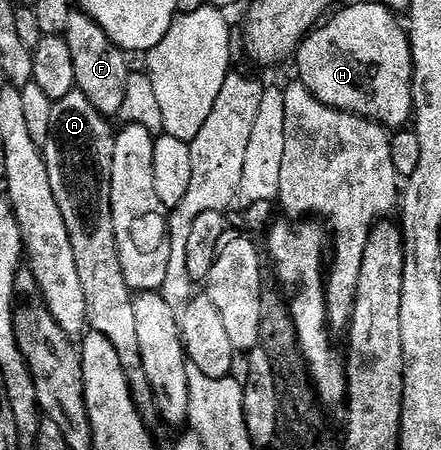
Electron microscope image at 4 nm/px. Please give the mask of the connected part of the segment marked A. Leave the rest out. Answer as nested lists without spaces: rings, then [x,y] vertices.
[[[75,90],[64,94],[64,98],[55,101],[52,106],[52,119],[50,125],[48,125],[48,142],[41,145],[42,157],[45,158],[46,165],[48,166],[48,182],[52,182],[52,194],[56,194],[56,204],[60,208],[60,214],[64,214],[64,226],[68,228],[68,238],[72,240],[72,254],[76,254],[76,270],[80,274],[80,287],[84,290],[84,302],[86,303],[86,323],[93,331],[104,334],[104,338],[108,338],[108,342],[112,342],[112,347],[116,350],[116,354],[120,354],[120,366],[124,366],[126,371],[134,405],[138,407],[138,412],[142,415],[143,420],[153,422],[153,420],[157,421],[159,419],[159,414],[158,408],[154,404],[152,386],[144,374],[144,366],[140,358],[140,341],[136,334],[136,310],[134,309],[135,293],[128,286],[128,282],[124,278],[124,270],[120,266],[116,234],[114,233],[114,223],[112,222],[111,196],[106,196],[106,172],[112,174],[112,154],[114,153],[114,137],[116,135],[115,129],[110,129],[110,124],[111,121],[99,114],[99,111],[92,106],[92,102],[88,101],[88,98],[82,92]]]

